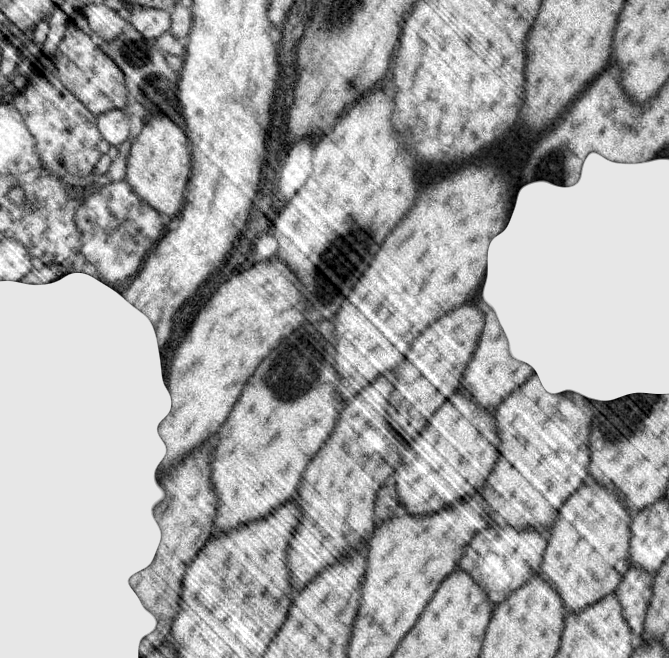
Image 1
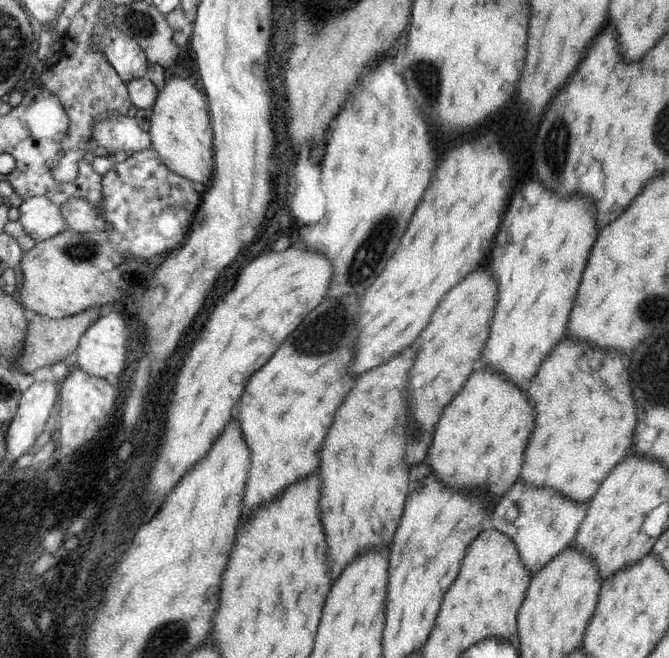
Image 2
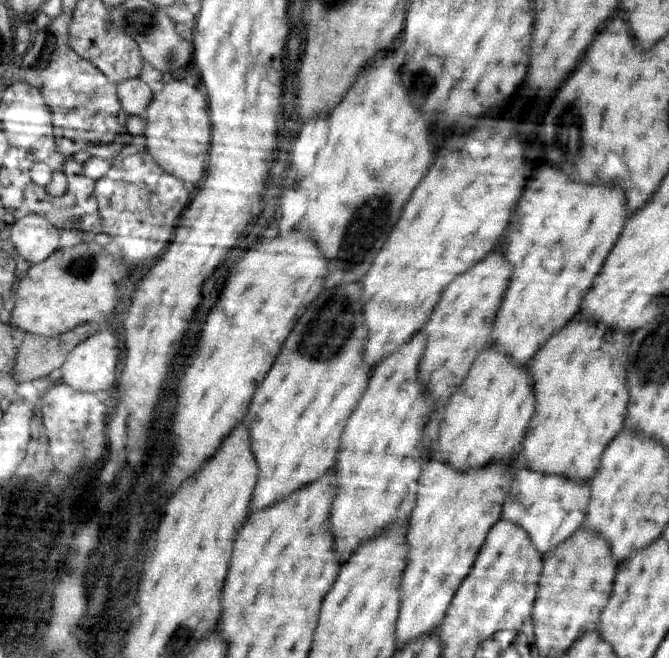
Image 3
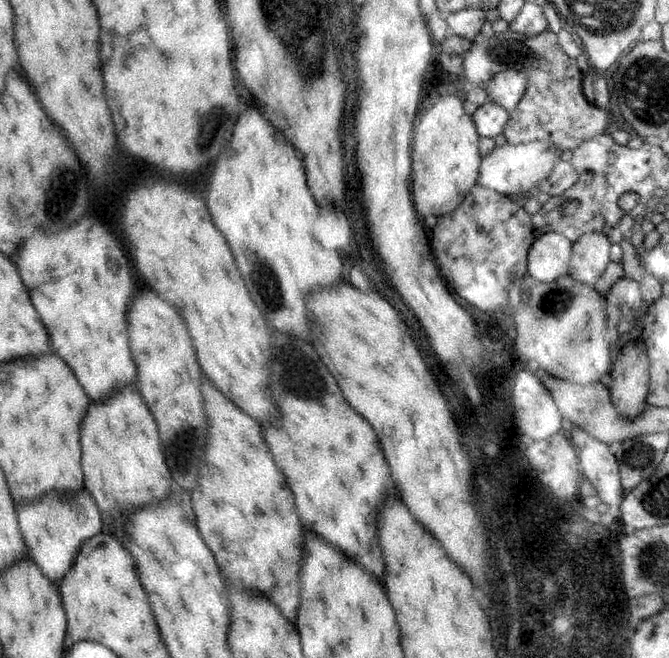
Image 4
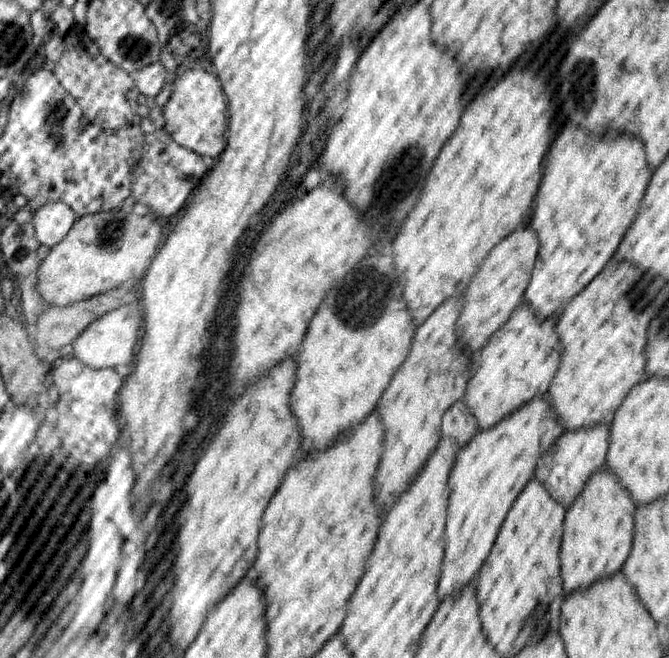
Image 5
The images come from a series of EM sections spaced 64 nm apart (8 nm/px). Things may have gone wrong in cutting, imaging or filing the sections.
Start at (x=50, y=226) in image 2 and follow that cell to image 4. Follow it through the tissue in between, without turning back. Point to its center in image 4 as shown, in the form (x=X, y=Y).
(x=591, y=256)

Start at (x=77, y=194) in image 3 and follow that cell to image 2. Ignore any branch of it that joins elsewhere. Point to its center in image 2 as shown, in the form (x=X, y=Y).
(x=32, y=131)

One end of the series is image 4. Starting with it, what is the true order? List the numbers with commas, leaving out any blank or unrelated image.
4, 2, 3, 1, 5

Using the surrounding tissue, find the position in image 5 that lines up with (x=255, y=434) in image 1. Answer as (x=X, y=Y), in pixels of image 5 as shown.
(x=325, y=365)

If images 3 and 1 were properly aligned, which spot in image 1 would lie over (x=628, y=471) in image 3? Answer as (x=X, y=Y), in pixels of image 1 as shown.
(x=581, y=533)

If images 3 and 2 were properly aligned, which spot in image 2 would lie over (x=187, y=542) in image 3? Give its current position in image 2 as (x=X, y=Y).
(x=183, y=534)

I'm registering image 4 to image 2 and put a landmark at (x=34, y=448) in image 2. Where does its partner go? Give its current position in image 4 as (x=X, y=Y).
(x=595, y=506)

